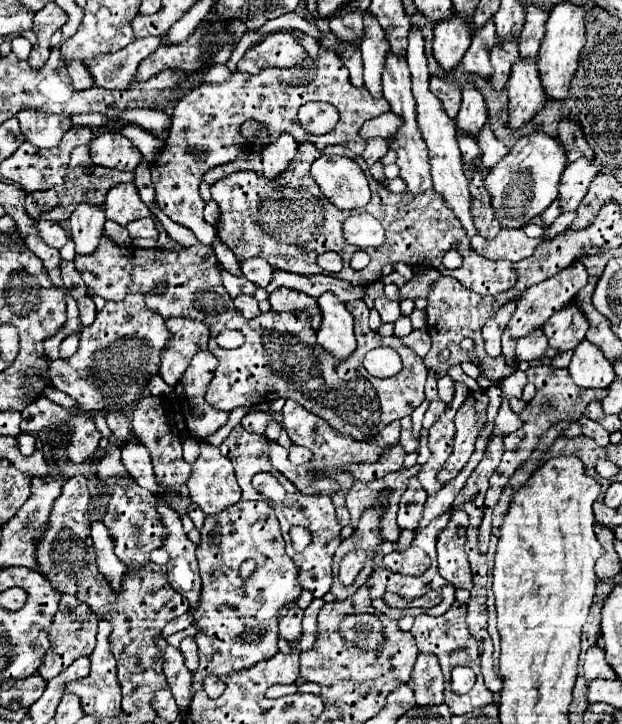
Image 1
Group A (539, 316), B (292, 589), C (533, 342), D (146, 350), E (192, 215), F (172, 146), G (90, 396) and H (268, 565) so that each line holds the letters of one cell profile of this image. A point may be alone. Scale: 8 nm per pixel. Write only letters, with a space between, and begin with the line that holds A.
A
B H
C
D G
E F

